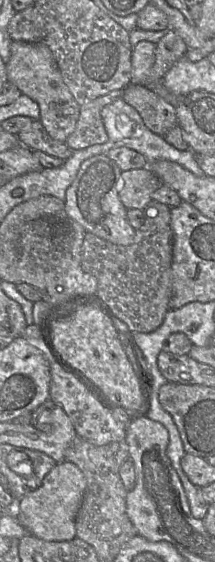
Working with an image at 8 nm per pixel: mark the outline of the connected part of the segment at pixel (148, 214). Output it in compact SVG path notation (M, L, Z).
M151 200L143 212L145 222L136 230L135 240L131 245L116 245L86 232L81 266L83 271L97 279L96 294L112 313L128 326L130 332L152 333L162 325L170 310L174 235L171 227L171 207Z

